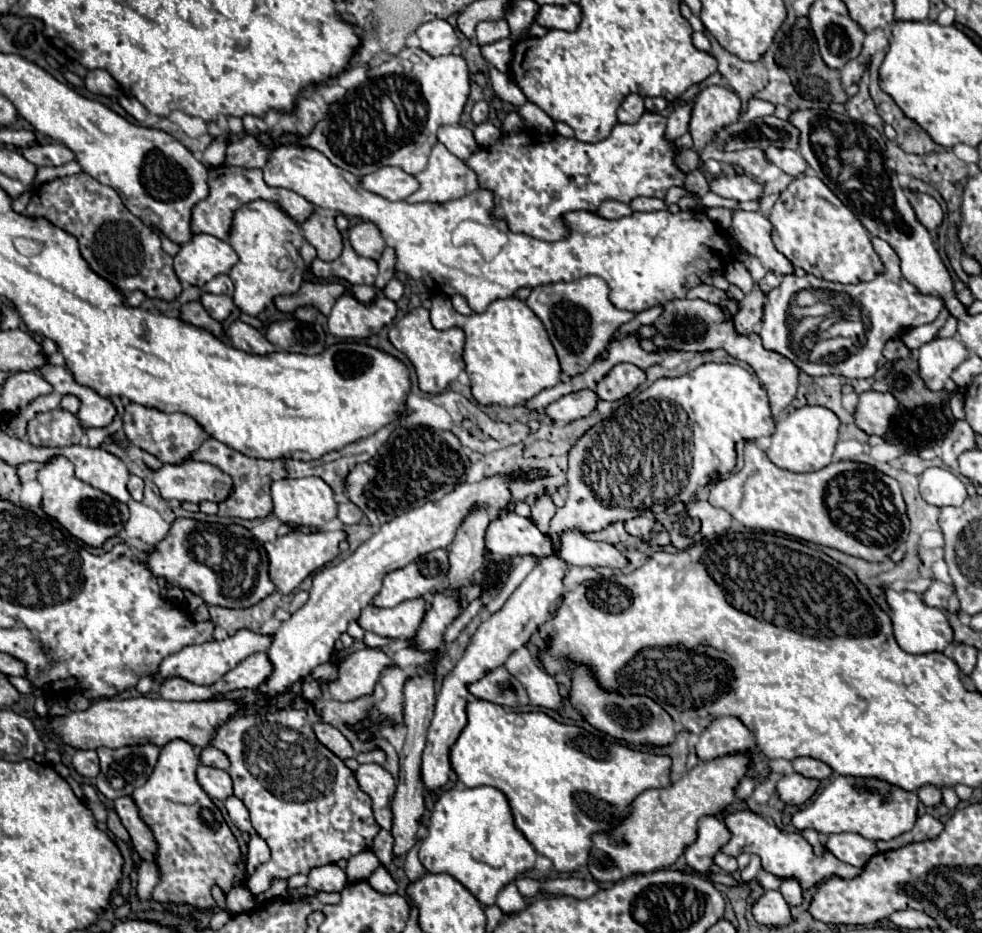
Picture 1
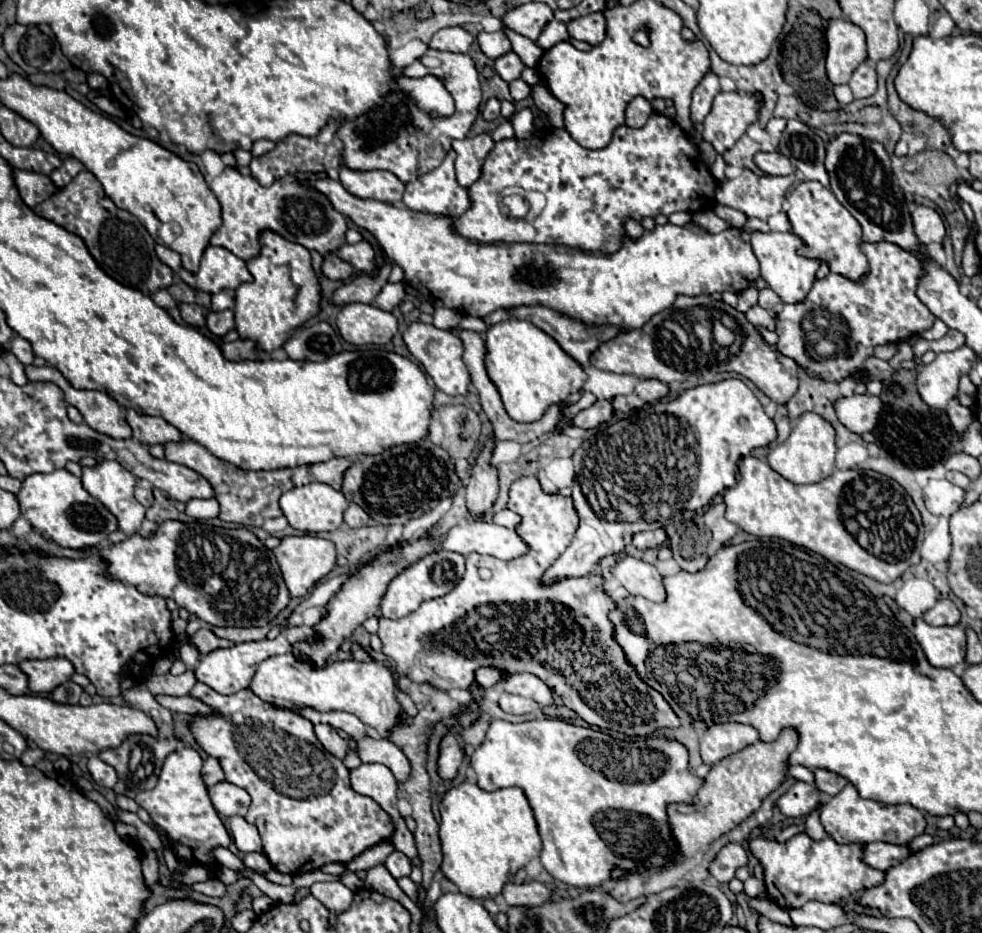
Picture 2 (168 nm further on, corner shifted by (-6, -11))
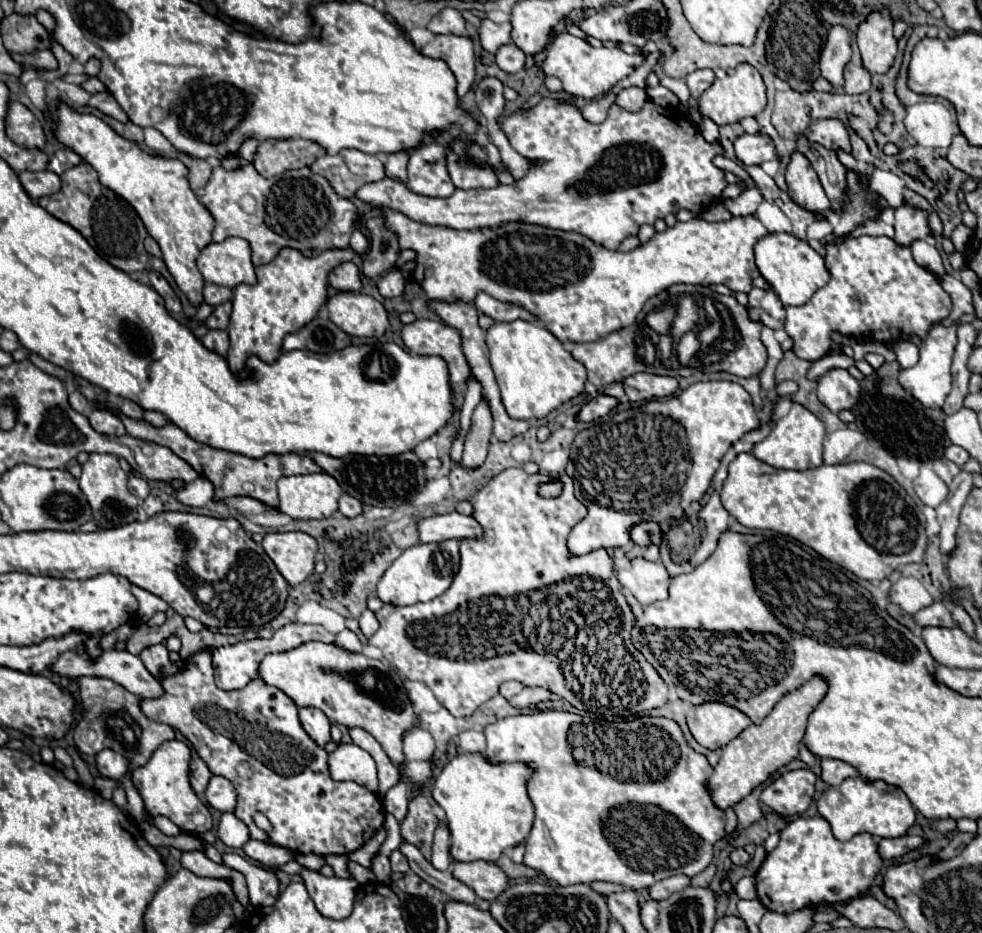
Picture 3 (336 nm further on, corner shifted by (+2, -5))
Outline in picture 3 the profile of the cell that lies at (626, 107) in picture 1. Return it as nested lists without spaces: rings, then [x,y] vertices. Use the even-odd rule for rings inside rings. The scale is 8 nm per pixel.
[[[640,87],[622,89],[622,91],[616,95],[616,105],[622,107],[622,109],[626,109],[626,111],[640,111],[646,101],[648,101],[646,89],[640,89]]]

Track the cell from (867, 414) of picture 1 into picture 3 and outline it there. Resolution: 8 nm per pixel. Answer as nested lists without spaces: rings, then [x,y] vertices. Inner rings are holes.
[[[832,369],[818,379],[818,399],[832,411],[852,409],[860,397],[860,383],[846,369]]]

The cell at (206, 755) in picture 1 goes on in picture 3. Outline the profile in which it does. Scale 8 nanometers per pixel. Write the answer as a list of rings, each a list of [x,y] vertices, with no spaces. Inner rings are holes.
[[[194,755],[194,759],[190,761],[190,783],[192,783],[192,789],[194,789],[198,795],[204,793],[210,777],[212,777],[212,773],[210,773],[208,765],[206,765],[198,755]]]

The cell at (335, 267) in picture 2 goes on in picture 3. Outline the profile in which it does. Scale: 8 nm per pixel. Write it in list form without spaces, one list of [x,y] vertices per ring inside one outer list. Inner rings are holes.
[[[338,265],[328,275],[330,285],[340,291],[358,291],[360,289],[360,271],[356,265]]]

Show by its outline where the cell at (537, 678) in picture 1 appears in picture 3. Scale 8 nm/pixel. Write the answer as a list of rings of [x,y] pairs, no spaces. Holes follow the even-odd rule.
[[[506,681],[506,683],[500,685],[500,695],[504,695],[506,699],[510,699],[512,695],[520,693],[522,689],[524,689],[524,685],[520,681]]]

